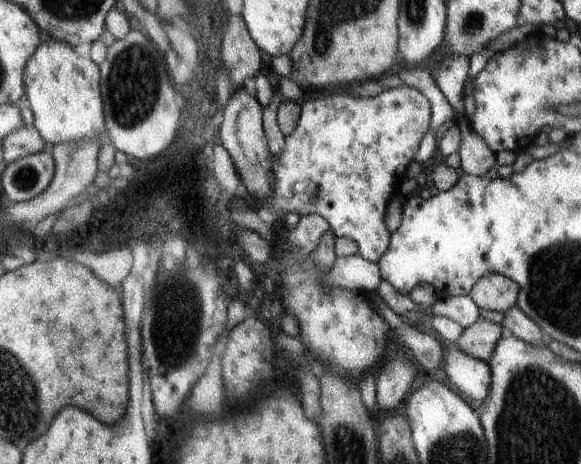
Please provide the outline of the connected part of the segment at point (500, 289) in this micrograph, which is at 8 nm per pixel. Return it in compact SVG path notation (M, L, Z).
M486 274L470 289L470 297L480 310L506 313L517 305L519 285L504 274Z

